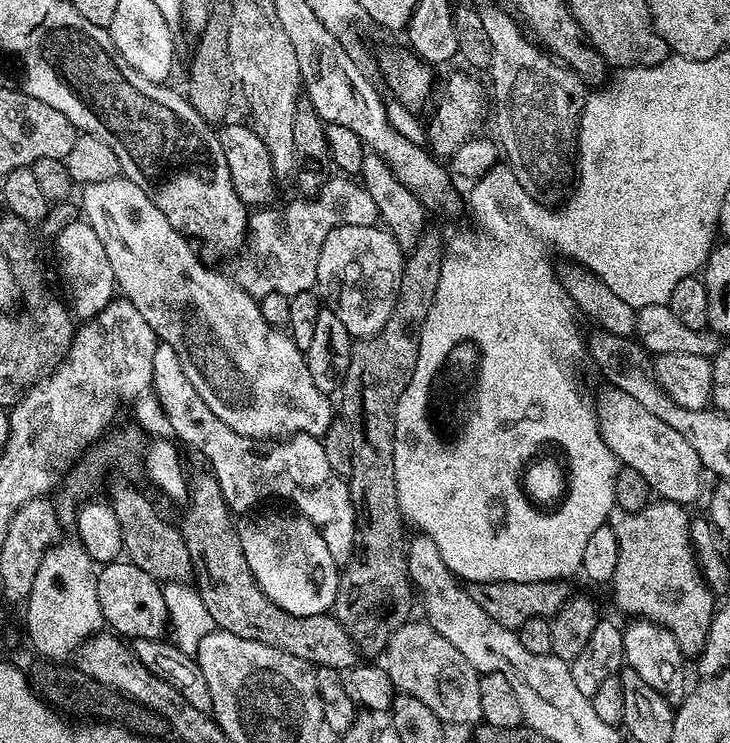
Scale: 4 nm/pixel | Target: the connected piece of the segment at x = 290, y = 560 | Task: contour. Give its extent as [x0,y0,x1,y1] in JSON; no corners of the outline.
[239,514,341,616]

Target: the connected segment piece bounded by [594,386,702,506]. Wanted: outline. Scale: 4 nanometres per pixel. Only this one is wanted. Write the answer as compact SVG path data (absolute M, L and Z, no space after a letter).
M604 386L600 397L594 400L594 411L604 445L610 446L613 457L623 467L633 468L637 477L657 492L659 499L692 506L700 496L702 465L694 447L682 434L650 414L637 399L611 386Z

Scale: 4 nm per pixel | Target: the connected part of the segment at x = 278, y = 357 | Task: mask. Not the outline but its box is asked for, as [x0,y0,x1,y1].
[82,174,334,442]

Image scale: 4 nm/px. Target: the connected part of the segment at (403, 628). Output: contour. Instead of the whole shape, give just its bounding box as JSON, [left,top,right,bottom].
[386,622,484,725]

